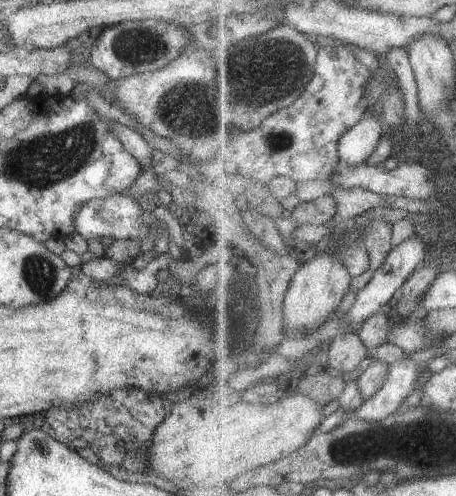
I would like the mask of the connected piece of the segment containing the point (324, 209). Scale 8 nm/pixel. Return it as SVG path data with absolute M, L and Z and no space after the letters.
M326 194L315 201L302 201L292 211L292 219L299 225L326 224L336 218L339 211L334 194Z

